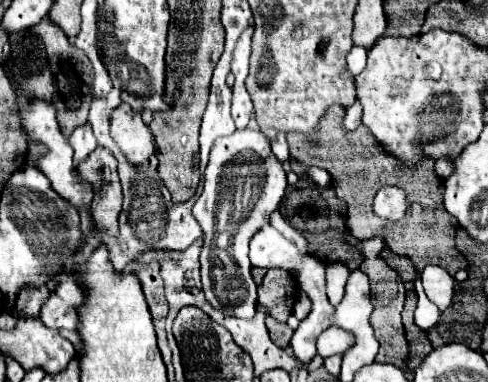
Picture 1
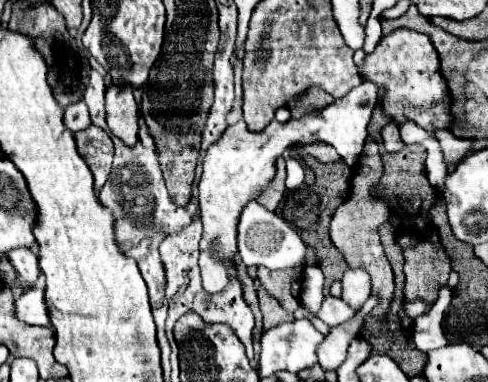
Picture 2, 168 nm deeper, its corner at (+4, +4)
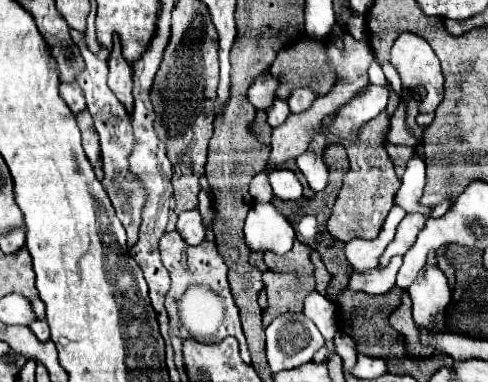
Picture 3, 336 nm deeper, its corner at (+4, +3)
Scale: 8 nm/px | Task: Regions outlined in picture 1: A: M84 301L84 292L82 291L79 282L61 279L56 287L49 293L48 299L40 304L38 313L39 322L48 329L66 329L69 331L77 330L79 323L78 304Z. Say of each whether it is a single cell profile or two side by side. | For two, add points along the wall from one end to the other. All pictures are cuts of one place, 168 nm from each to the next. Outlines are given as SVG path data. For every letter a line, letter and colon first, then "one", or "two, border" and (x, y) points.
A: one

